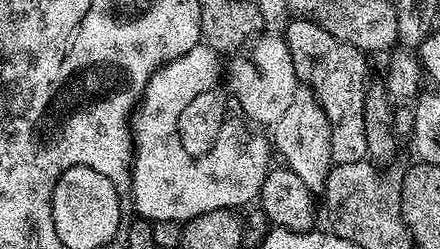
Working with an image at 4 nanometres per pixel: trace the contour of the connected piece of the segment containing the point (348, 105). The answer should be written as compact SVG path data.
M292 19L283 30L296 75L318 99L333 135L364 135L364 94L369 58L350 43L334 39L311 19Z

